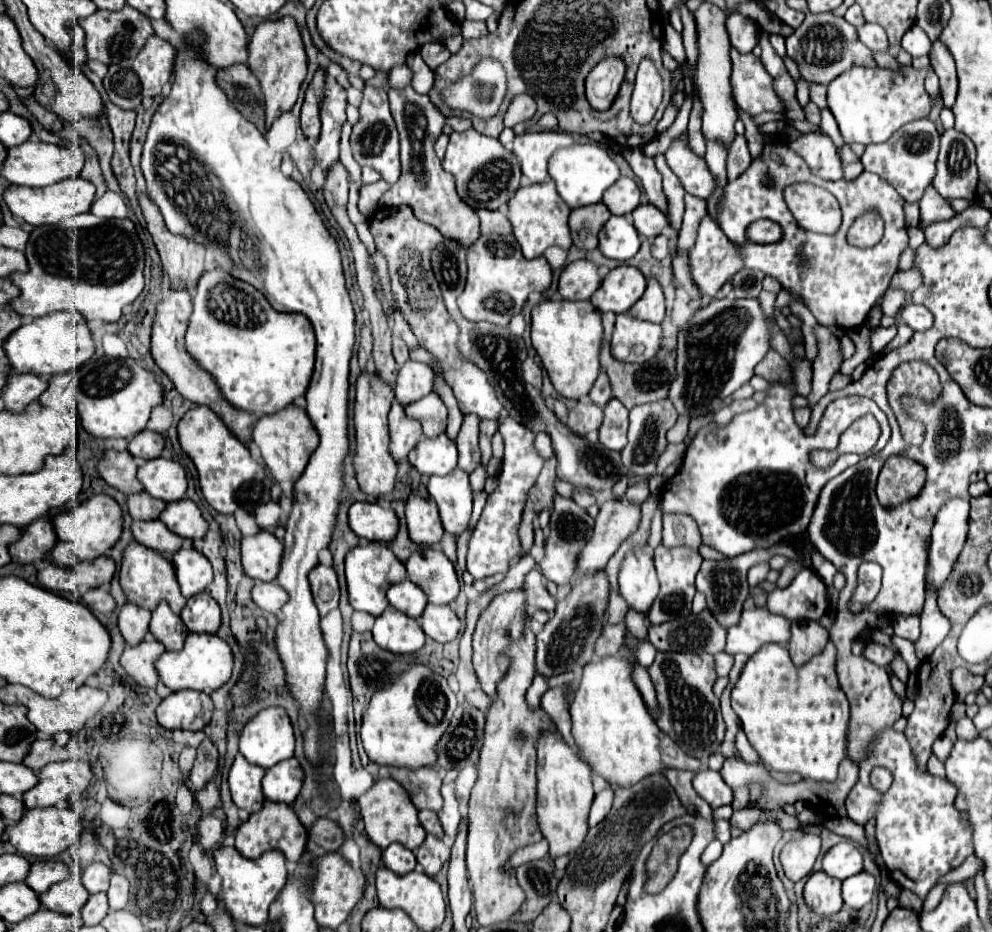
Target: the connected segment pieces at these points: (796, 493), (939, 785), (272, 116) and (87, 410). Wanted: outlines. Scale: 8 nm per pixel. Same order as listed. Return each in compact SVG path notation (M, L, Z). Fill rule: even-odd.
M790 379L790 383L770 383L766 399L752 411L736 415L722 429L712 423L702 427L686 449L680 471L664 485L662 511L694 517L702 541L726 557L802 537L822 487L846 467L856 465L866 455L882 451L890 439L890 427L886 415L874 401L850 396L830 404L830 418L822 418L817 432L808 439L794 421L794 397L794 379ZM868 413L876 417L881 429L880 438L868 453L844 453L826 471L810 465L808 453L812 449L834 449L844 429L860 414Z
M894 727L882 729L876 735L868 757L864 757L858 767L860 779L846 799L848 817L860 825L866 825L870 819L876 821L876 841L890 877L902 889L926 899L928 891L940 877L960 867L964 859L974 853L970 819L966 813L954 809L958 787L950 779L940 779L928 771L918 771L904 731L896 731ZM876 765L890 769L894 775L892 787L886 793L880 793L870 785L868 775Z
M284 17L278 21L264 21L256 27L248 43L248 67L258 79L260 91L264 95L264 105L266 105L264 119L268 129L272 121L276 121L282 113L294 107L300 85L306 77L306 53L304 53L300 31L292 17Z
M94 357L82 365L74 377L78 379L78 411L82 427L102 439L132 439L144 431L150 411L162 403L162 387L156 377L130 357Z

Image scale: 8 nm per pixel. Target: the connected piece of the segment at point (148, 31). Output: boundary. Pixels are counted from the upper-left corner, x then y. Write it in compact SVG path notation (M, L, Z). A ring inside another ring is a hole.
M124 5L120 11L96 11L96 13L92 13L90 17L82 19L82 29L86 33L84 43L86 43L88 61L98 59L104 65L122 61L126 57L126 45L128 45L128 55L134 57L144 47L146 39L150 35L154 35L150 21L130 5Z

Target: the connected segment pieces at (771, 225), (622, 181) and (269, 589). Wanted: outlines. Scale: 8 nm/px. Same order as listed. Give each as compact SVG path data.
M760 219L760 221L754 221L748 227L746 235L756 244L770 245L770 243L782 239L782 227L778 223L774 223L774 221Z
M620 177L618 185L612 185L604 193L602 201L612 215L628 215L640 205L642 193L640 187L630 177Z
M256 581L254 589L252 589L252 599L260 609L266 609L270 613L278 613L282 609L282 605L288 601L288 595L284 593L284 589L276 581L272 581L272 583Z

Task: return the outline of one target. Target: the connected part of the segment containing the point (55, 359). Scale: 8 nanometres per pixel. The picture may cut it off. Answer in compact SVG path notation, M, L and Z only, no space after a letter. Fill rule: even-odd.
M68 311L48 313L18 327L10 337L6 337L2 347L14 373L34 373L40 377L74 371L94 355L94 341L84 317Z

